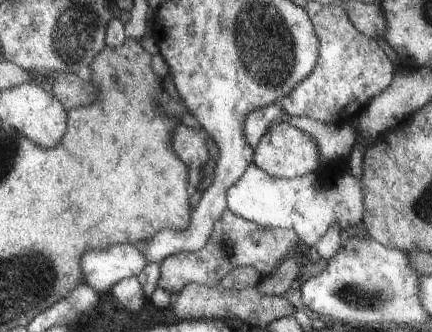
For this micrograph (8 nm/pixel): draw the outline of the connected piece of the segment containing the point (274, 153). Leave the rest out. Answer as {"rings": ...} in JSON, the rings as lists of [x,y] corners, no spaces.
{"rings":[[[281,120],[279,124],[273,124],[269,132],[263,136],[259,142],[257,154],[255,154],[255,164],[261,166],[267,174],[283,180],[293,180],[301,178],[307,174],[319,172],[321,166],[321,150],[317,148],[317,142],[301,128],[289,124],[287,120]]]}

